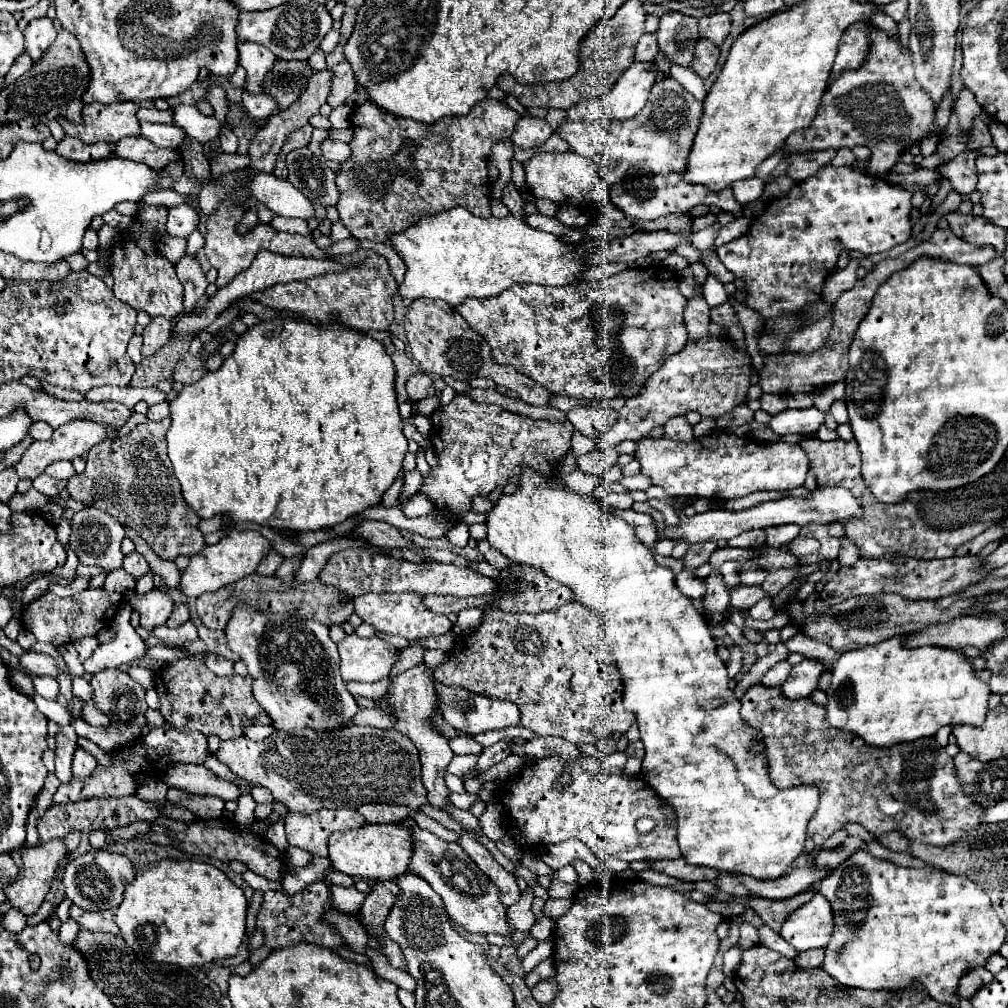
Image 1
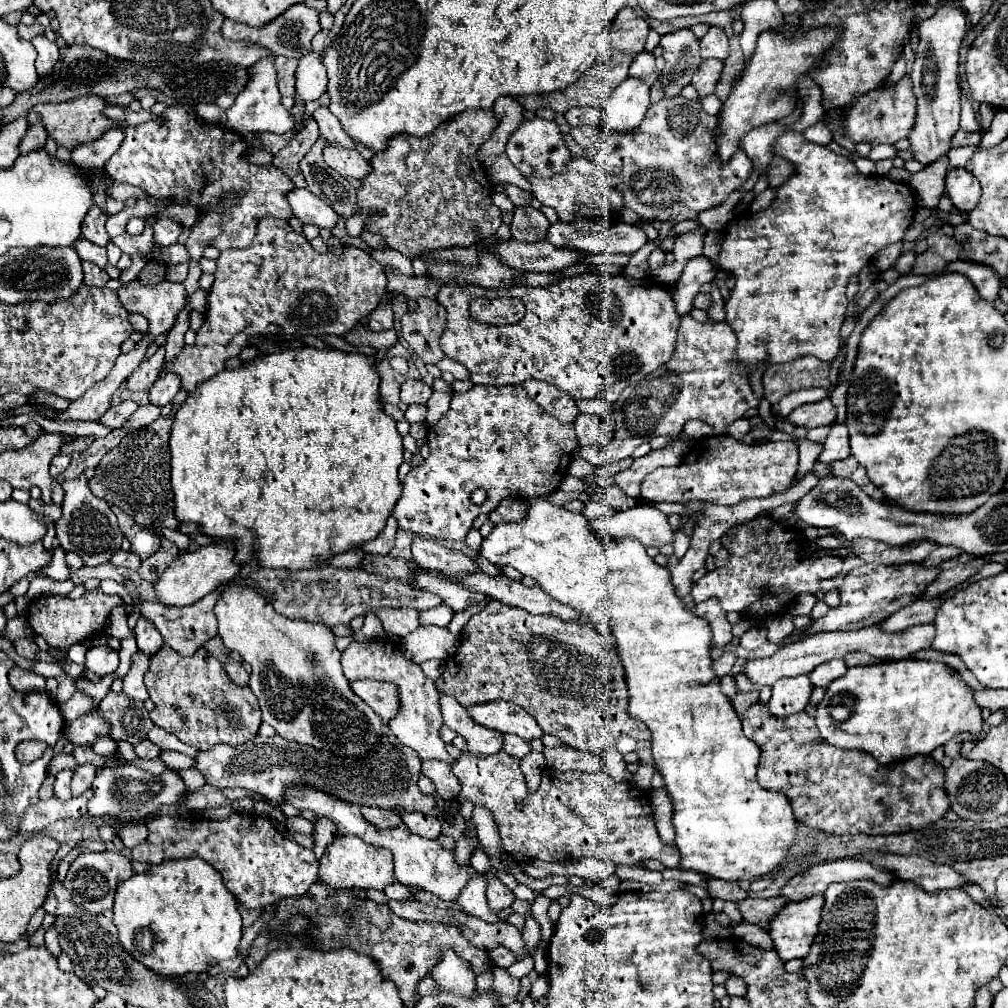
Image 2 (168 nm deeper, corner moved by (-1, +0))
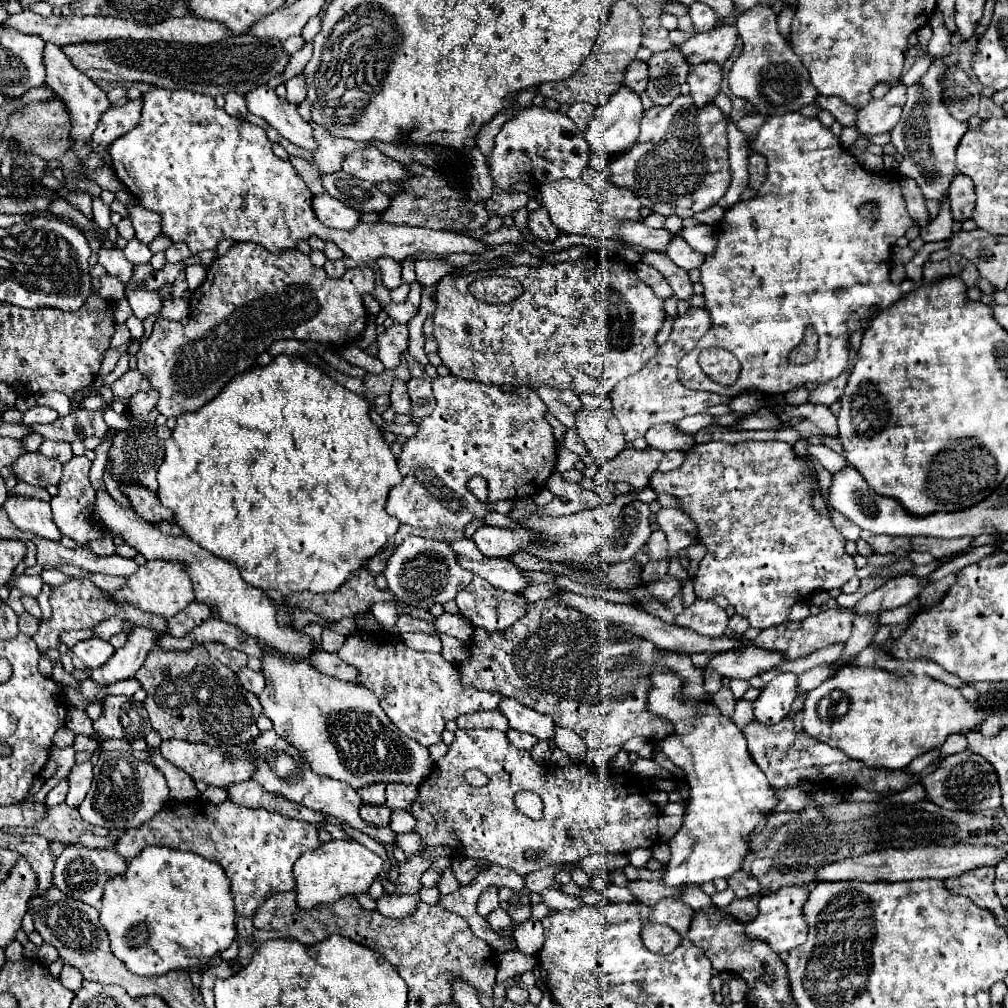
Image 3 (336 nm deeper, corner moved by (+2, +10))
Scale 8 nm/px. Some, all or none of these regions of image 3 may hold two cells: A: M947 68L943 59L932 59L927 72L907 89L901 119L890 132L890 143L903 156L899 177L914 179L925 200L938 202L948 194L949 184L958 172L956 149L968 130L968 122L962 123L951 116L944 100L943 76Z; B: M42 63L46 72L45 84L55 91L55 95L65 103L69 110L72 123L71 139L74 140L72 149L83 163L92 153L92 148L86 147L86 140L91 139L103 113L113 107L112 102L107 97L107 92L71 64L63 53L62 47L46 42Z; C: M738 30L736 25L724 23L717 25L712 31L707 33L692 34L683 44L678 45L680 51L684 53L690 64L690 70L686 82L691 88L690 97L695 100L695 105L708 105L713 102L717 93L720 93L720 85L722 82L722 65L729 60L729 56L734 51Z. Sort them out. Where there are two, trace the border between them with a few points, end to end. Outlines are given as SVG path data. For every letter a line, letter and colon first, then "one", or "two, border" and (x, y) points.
A: one
B: one
C: two, border (690, 65), (707, 60), (715, 60), (721, 65)

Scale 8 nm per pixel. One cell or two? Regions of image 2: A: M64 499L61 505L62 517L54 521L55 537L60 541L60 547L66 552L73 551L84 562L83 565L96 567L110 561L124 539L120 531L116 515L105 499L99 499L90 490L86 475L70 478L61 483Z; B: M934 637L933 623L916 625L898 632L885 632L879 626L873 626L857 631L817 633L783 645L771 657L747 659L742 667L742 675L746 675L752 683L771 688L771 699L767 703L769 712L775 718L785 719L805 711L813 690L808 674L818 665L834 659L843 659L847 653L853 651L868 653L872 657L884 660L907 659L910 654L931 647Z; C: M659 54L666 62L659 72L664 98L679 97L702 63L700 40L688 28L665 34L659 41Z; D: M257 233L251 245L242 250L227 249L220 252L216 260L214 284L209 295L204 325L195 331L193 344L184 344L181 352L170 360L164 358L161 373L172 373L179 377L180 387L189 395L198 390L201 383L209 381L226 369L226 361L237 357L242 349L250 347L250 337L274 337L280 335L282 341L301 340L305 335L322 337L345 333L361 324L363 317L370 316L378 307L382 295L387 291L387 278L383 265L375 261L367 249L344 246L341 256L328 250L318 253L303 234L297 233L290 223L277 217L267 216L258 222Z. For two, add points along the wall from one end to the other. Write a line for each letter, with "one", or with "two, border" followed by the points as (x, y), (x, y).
A: one
B: two, border (807, 674), (782, 677), (771, 688)
C: one
D: one

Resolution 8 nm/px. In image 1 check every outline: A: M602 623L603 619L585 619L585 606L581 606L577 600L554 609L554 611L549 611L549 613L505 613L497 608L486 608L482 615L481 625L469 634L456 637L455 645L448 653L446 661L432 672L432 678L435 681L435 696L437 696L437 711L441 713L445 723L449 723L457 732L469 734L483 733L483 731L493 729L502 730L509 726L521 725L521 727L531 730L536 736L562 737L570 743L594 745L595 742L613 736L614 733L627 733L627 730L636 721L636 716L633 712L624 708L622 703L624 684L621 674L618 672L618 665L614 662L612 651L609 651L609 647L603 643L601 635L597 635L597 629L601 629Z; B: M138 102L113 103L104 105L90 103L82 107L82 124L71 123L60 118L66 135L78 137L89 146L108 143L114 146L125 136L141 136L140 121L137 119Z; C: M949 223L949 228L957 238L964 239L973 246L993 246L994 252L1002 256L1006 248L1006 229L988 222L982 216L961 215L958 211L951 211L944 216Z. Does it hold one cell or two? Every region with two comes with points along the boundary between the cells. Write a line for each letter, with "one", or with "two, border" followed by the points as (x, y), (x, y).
A: two, border (435, 681), (446, 685), (459, 685), (476, 694), (512, 702), (519, 711), (520, 724)
B: one
C: one

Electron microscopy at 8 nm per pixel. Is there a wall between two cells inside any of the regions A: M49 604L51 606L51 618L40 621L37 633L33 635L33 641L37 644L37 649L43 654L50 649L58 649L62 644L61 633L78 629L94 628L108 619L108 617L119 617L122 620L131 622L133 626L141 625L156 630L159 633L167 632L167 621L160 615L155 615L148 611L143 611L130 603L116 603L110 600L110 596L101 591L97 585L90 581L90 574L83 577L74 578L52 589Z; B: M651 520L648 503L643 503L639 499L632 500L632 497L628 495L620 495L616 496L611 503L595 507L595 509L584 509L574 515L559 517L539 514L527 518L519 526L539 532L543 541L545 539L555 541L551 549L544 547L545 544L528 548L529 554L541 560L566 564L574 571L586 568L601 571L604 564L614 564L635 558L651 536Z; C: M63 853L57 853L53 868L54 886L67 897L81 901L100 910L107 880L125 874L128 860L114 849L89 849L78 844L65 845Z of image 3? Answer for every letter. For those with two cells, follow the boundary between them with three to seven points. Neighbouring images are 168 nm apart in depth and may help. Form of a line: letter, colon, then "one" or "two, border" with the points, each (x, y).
A: one
B: one
C: one

